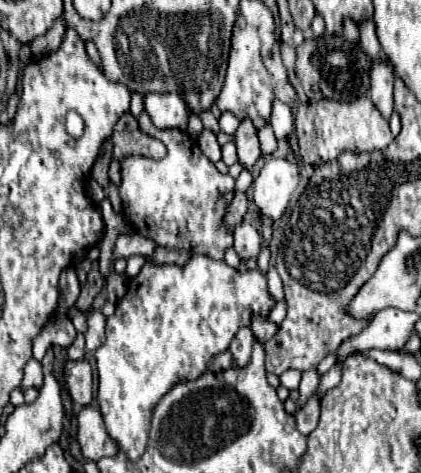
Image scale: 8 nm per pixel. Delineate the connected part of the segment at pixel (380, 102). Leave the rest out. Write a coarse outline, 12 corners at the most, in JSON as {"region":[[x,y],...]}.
{"region":[[374,60],[370,100],[390,118],[394,112],[392,66]]}

